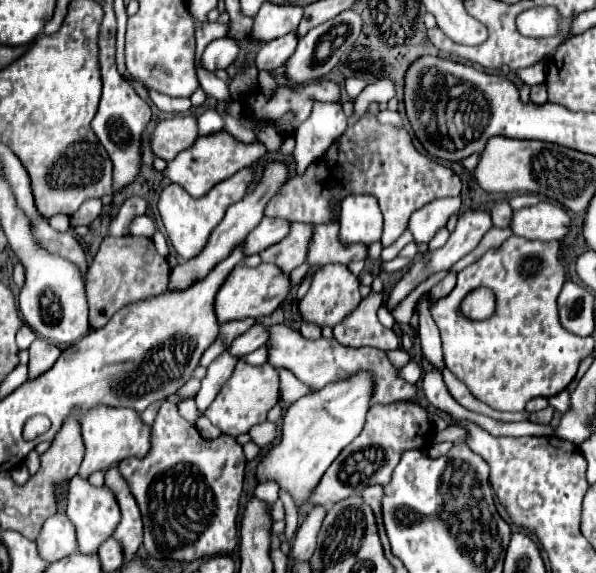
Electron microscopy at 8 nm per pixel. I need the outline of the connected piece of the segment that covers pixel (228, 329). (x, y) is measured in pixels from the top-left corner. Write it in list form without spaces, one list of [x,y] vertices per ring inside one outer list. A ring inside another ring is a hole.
[[[244,320],[244,322],[224,322],[224,324],[220,324],[220,338],[222,338],[224,346],[230,346],[232,340],[234,340],[238,334],[246,332],[252,324],[254,324],[254,320]]]

